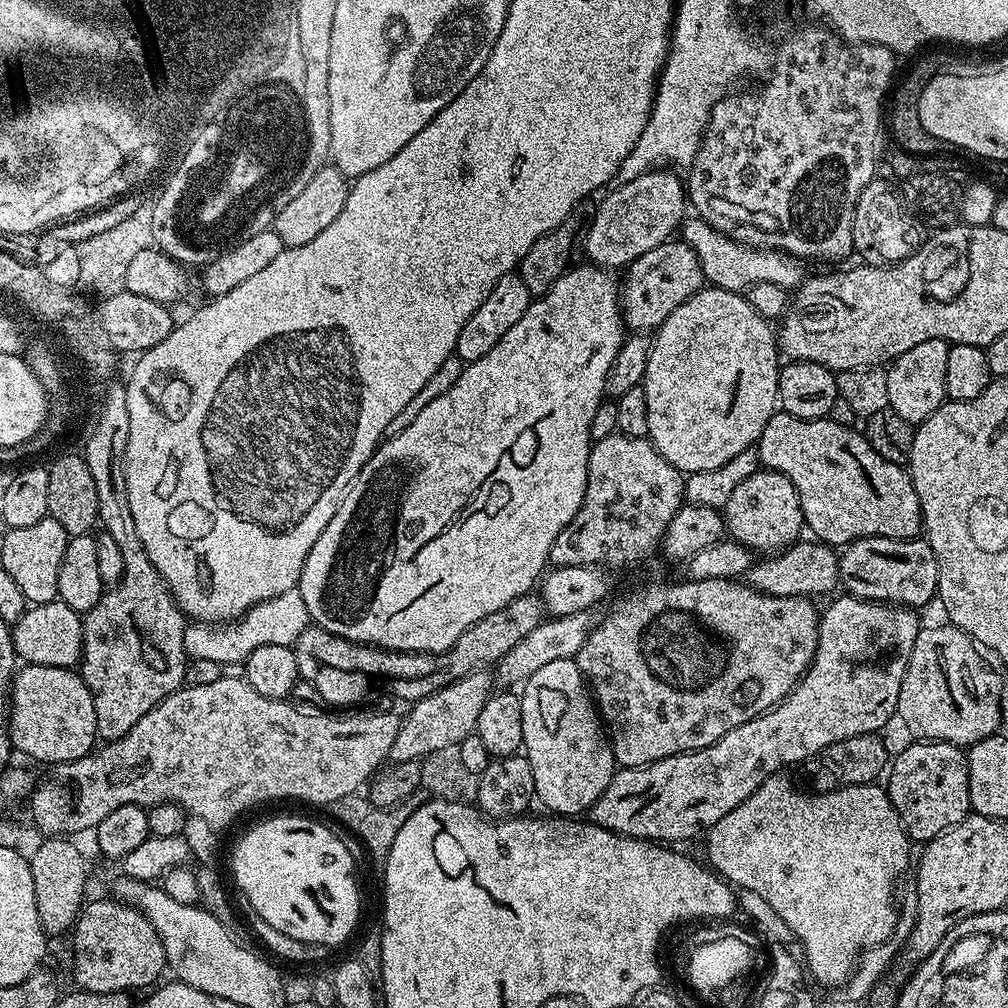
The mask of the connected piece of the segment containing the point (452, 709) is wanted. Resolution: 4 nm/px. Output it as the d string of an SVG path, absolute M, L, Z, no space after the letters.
M491 671L472 672L466 678L450 682L434 694L415 701L411 705L412 713L400 721L398 738L394 738L394 746L390 746L389 757L396 764L410 764L431 757L446 746L460 745L468 735L475 733L478 714L482 714L482 706L493 691L494 676L488 672Z

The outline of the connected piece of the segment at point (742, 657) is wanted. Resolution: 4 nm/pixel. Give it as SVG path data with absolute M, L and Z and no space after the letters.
M685 579L683 583L652 584L641 592L630 593L601 624L599 621L593 627L582 650L574 657L594 697L594 703L612 746L612 753L620 768L641 768L654 763L655 760L665 760L683 752L697 752L700 748L718 742L722 734L730 734L730 730L750 722L755 716L761 716L763 712L785 700L796 683L804 677L816 653L820 633L820 612L811 604L813 601L809 597L767 596L748 583L736 580Z

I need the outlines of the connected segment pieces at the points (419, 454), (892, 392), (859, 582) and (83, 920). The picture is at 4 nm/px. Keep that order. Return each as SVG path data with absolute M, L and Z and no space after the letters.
M584 262L581 268L576 267L569 267L568 271L562 274L562 278L558 278L558 282L554 282L554 286L550 286L546 295L535 297L529 303L526 314L522 314L522 318L518 318L518 322L514 322L514 326L510 326L510 330L506 330L506 334L502 334L502 342L498 342L498 346L494 346L494 350L490 350L490 354L482 354L482 358L465 363L458 382L454 382L454 386L450 386L450 390L446 390L446 394L438 394L438 398L434 398L434 402L430 402L430 406L426 406L426 410L422 410L422 414L418 414L418 418L414 418L414 422L410 422L410 426L406 426L406 430L402 430L402 434L387 437L362 466L362 470L352 481L352 487L345 492L344 499L341 500L334 518L330 518L330 526L326 526L326 530L322 530L318 542L314 542L314 546L308 551L308 557L302 566L298 589L313 625L333 632L336 636L353 640L355 644L371 644L374 648L389 648L391 652L435 652L439 654L450 646L454 646L454 642L458 642L458 638L462 638L462 634L466 630L470 630L470 626L474 626L474 622L486 618L486 614L494 614L494 610L502 610L502 606L506 606L506 602L514 602L514 598L527 596L537 587L538 581L545 575L546 569L549 567L548 555L554 546L554 538L558 538L560 531L570 523L574 514L578 514L578 510L582 506L582 498L586 494L588 459L594 443L590 434L590 422L594 419L594 410L598 410L598 406L605 399L604 387L606 378L610 374L610 366L626 339L626 325L622 315L622 288L617 277L615 280L612 277L615 275L609 269L597 267L591 262Z
M947 340L918 342L918 346L906 350L906 354L891 361L887 369L886 394L888 395L888 408L894 414L898 414L898 418L906 418L908 424L916 426L945 403L946 358L949 347Z
M863 536L861 540L854 540L839 553L840 578L839 583L843 591L850 596L857 596L859 600L877 600L879 604L895 604L897 606L907 606L913 610L919 609L919 604L928 604L931 600L937 599L938 593L938 562L934 558L934 550L930 550L927 539L913 538L910 540L895 540L894 538L882 538L881 536Z
M115 898L107 899L89 899L80 909L80 916L71 929L72 976L76 979L75 987L98 994L132 994L135 993L135 988L151 989L161 979L159 976L166 972L162 938L158 938L154 926L150 926L148 919L137 908L121 904Z

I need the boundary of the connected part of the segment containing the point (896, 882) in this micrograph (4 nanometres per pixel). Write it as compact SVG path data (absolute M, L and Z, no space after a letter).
M777 774L766 778L762 782L762 786L758 786L758 790L754 790L754 794L750 794L750 798L746 798L746 802L734 806L734 810L730 810L730 814L718 818L718 822L714 822L714 826L708 829L706 839L708 839L709 861L707 860L707 863L729 884L737 889L754 890L754 894L766 898L766 902L770 902L770 906L774 906L774 911L786 922L787 926L790 926L790 930L794 932L797 940L803 944L803 959L806 961L811 977L813 974L820 984L844 986L853 976L857 961L868 948L878 947L896 936L896 923L899 922L902 913L900 908L896 909L896 891L899 890L904 875L907 872L909 875L910 865L914 860L914 852L912 856L911 848L913 845L910 843L908 831L904 829L904 824L900 821L898 810L894 810L887 791L879 783L855 784L845 788L836 788L832 792L807 791L799 792L792 785L788 774Z

